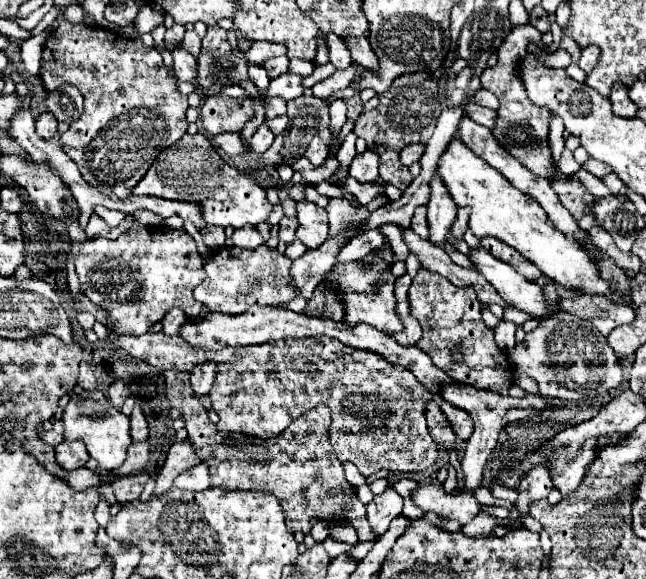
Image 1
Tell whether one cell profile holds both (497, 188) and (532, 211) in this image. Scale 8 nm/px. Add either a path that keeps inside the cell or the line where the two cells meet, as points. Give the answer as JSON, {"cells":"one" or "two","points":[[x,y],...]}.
{"cells":"one","points":[[511,202]]}

